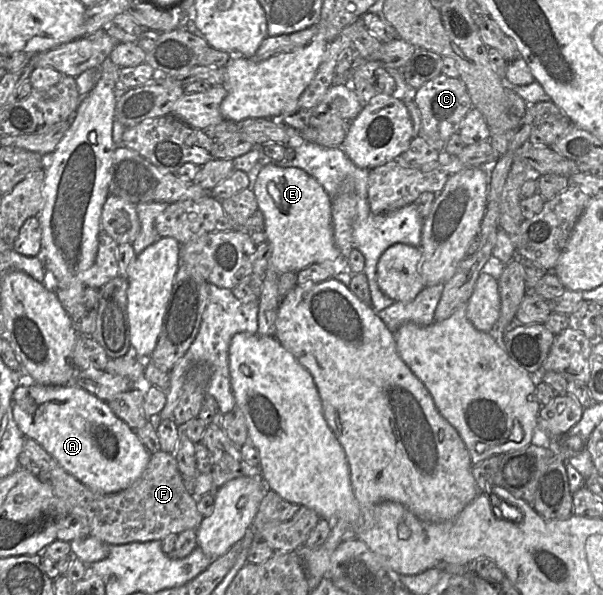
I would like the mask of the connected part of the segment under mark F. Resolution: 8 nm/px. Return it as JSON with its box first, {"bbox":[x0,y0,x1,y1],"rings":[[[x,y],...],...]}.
{"bbox":[18,438,204,546],"rings":[[[24,438],[18,463],[19,468],[29,471],[52,487],[54,494],[65,505],[68,516],[85,519],[90,527],[90,536],[98,538],[109,546],[131,542],[161,541],[170,534],[179,534],[189,529],[197,530],[204,518],[197,509],[197,498],[187,490],[187,482],[178,469],[175,457],[169,452],[159,451],[153,454],[147,468],[136,482],[122,491],[111,494],[96,492],[81,483],[65,471],[38,442],[31,438]]]}

